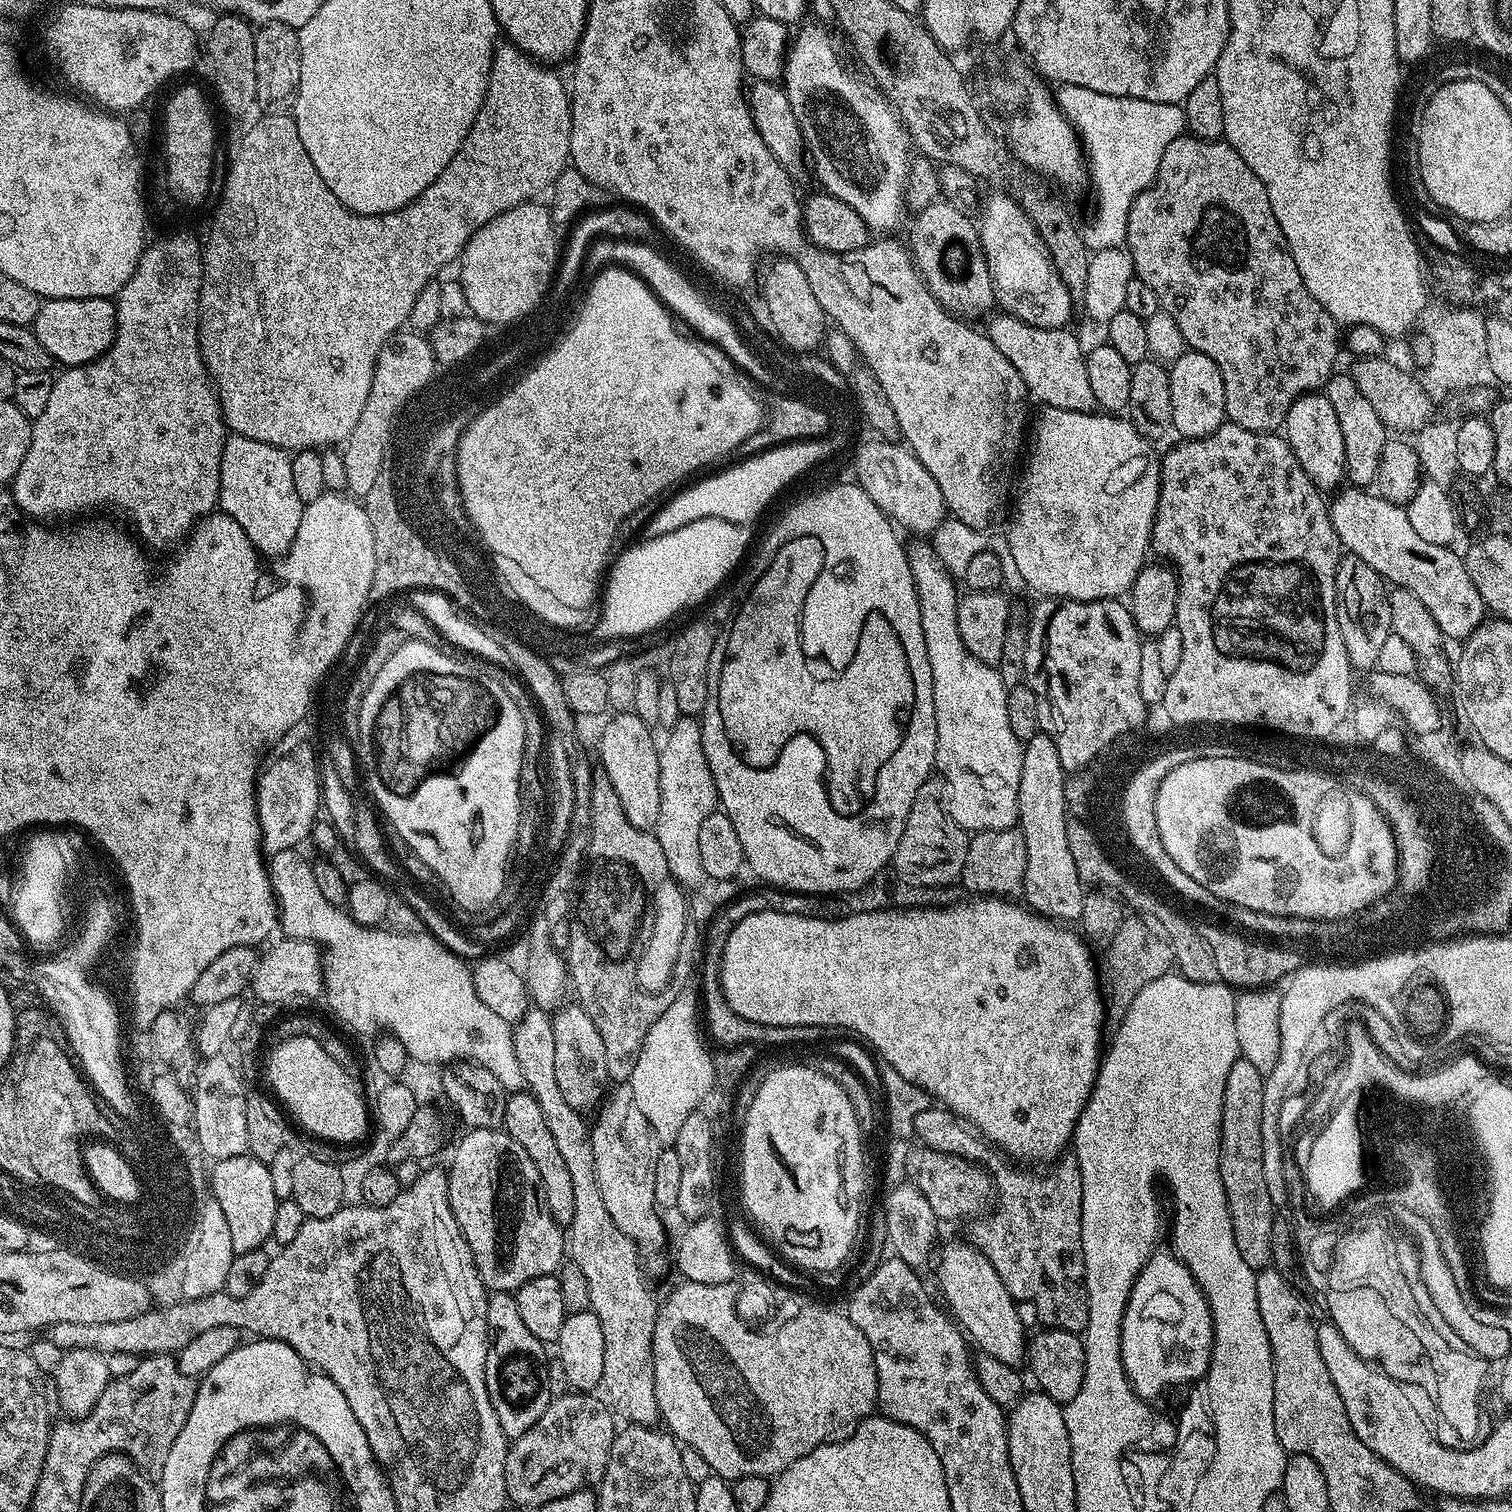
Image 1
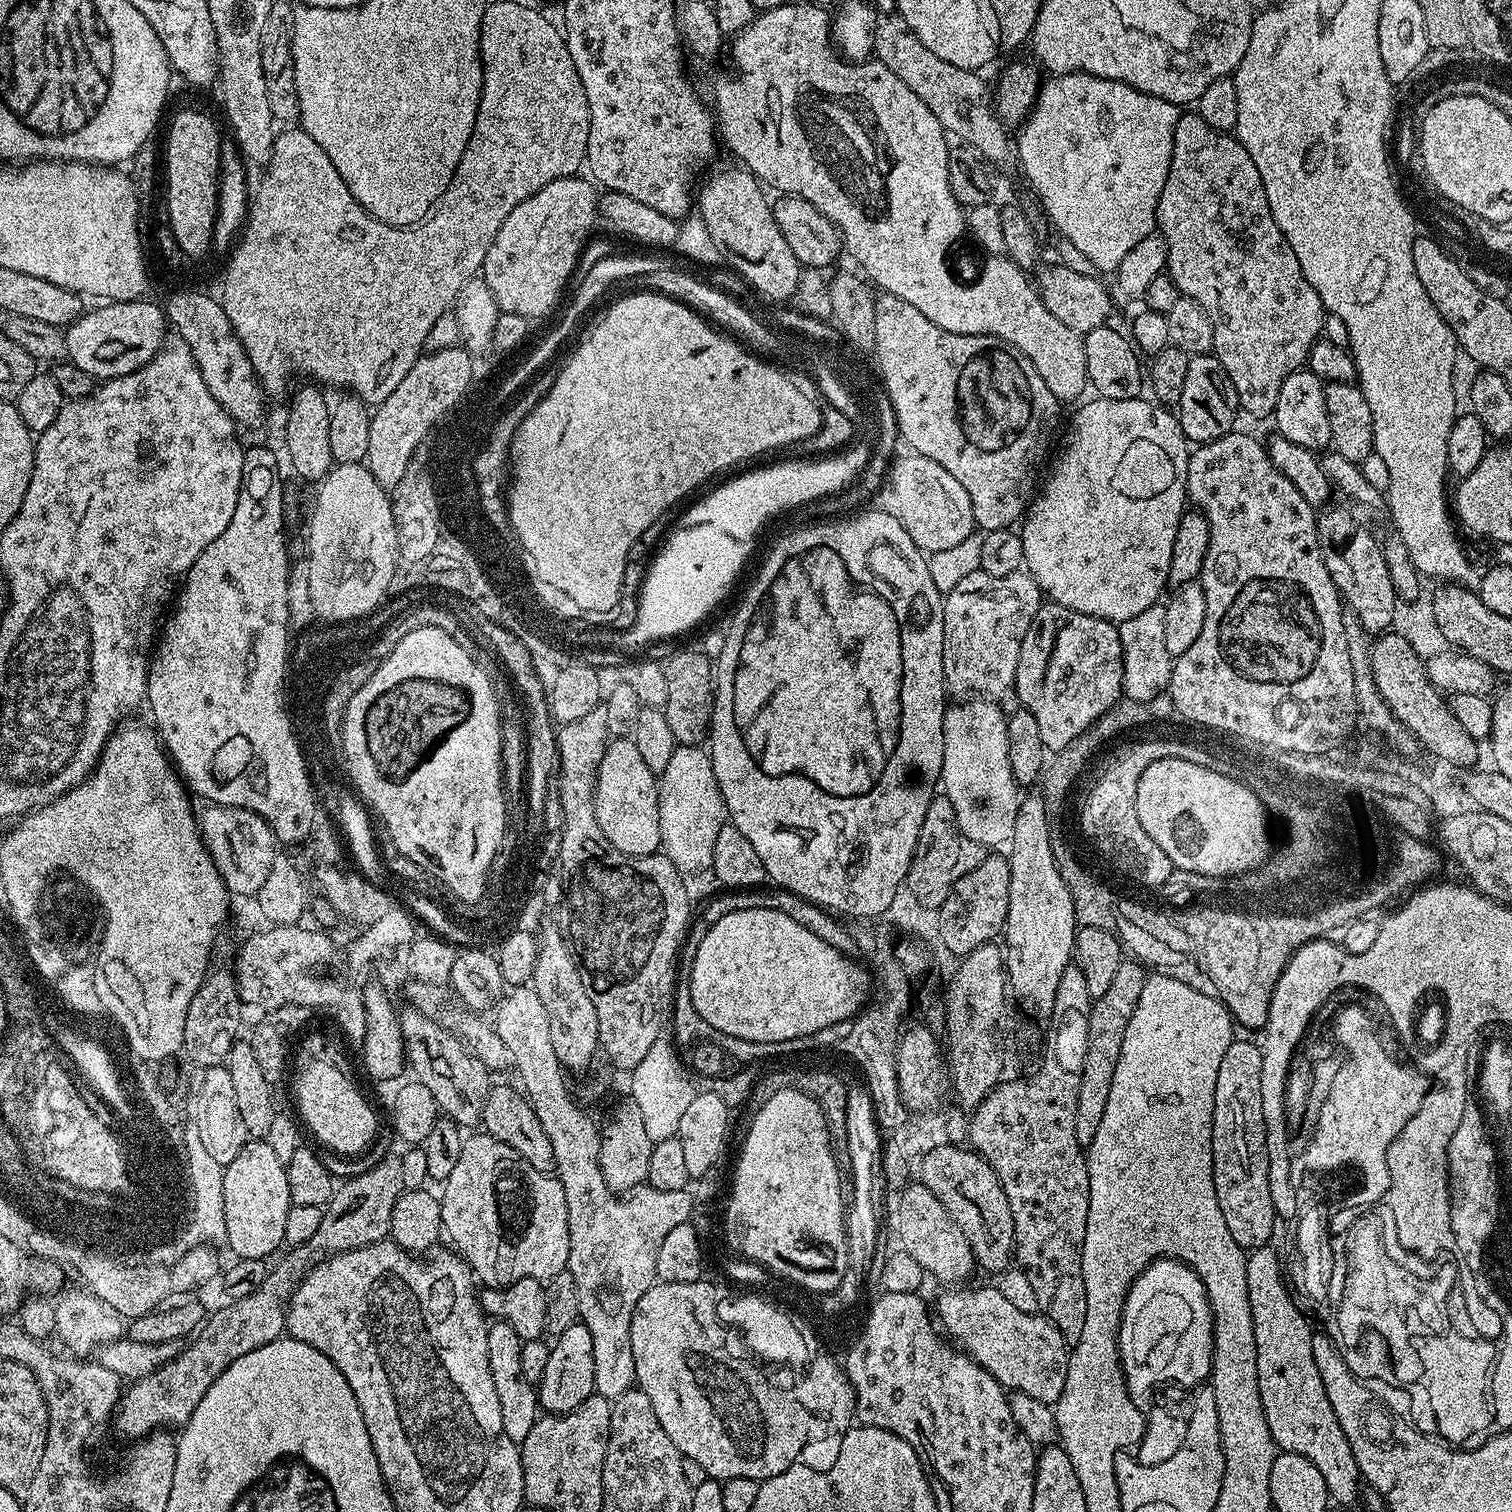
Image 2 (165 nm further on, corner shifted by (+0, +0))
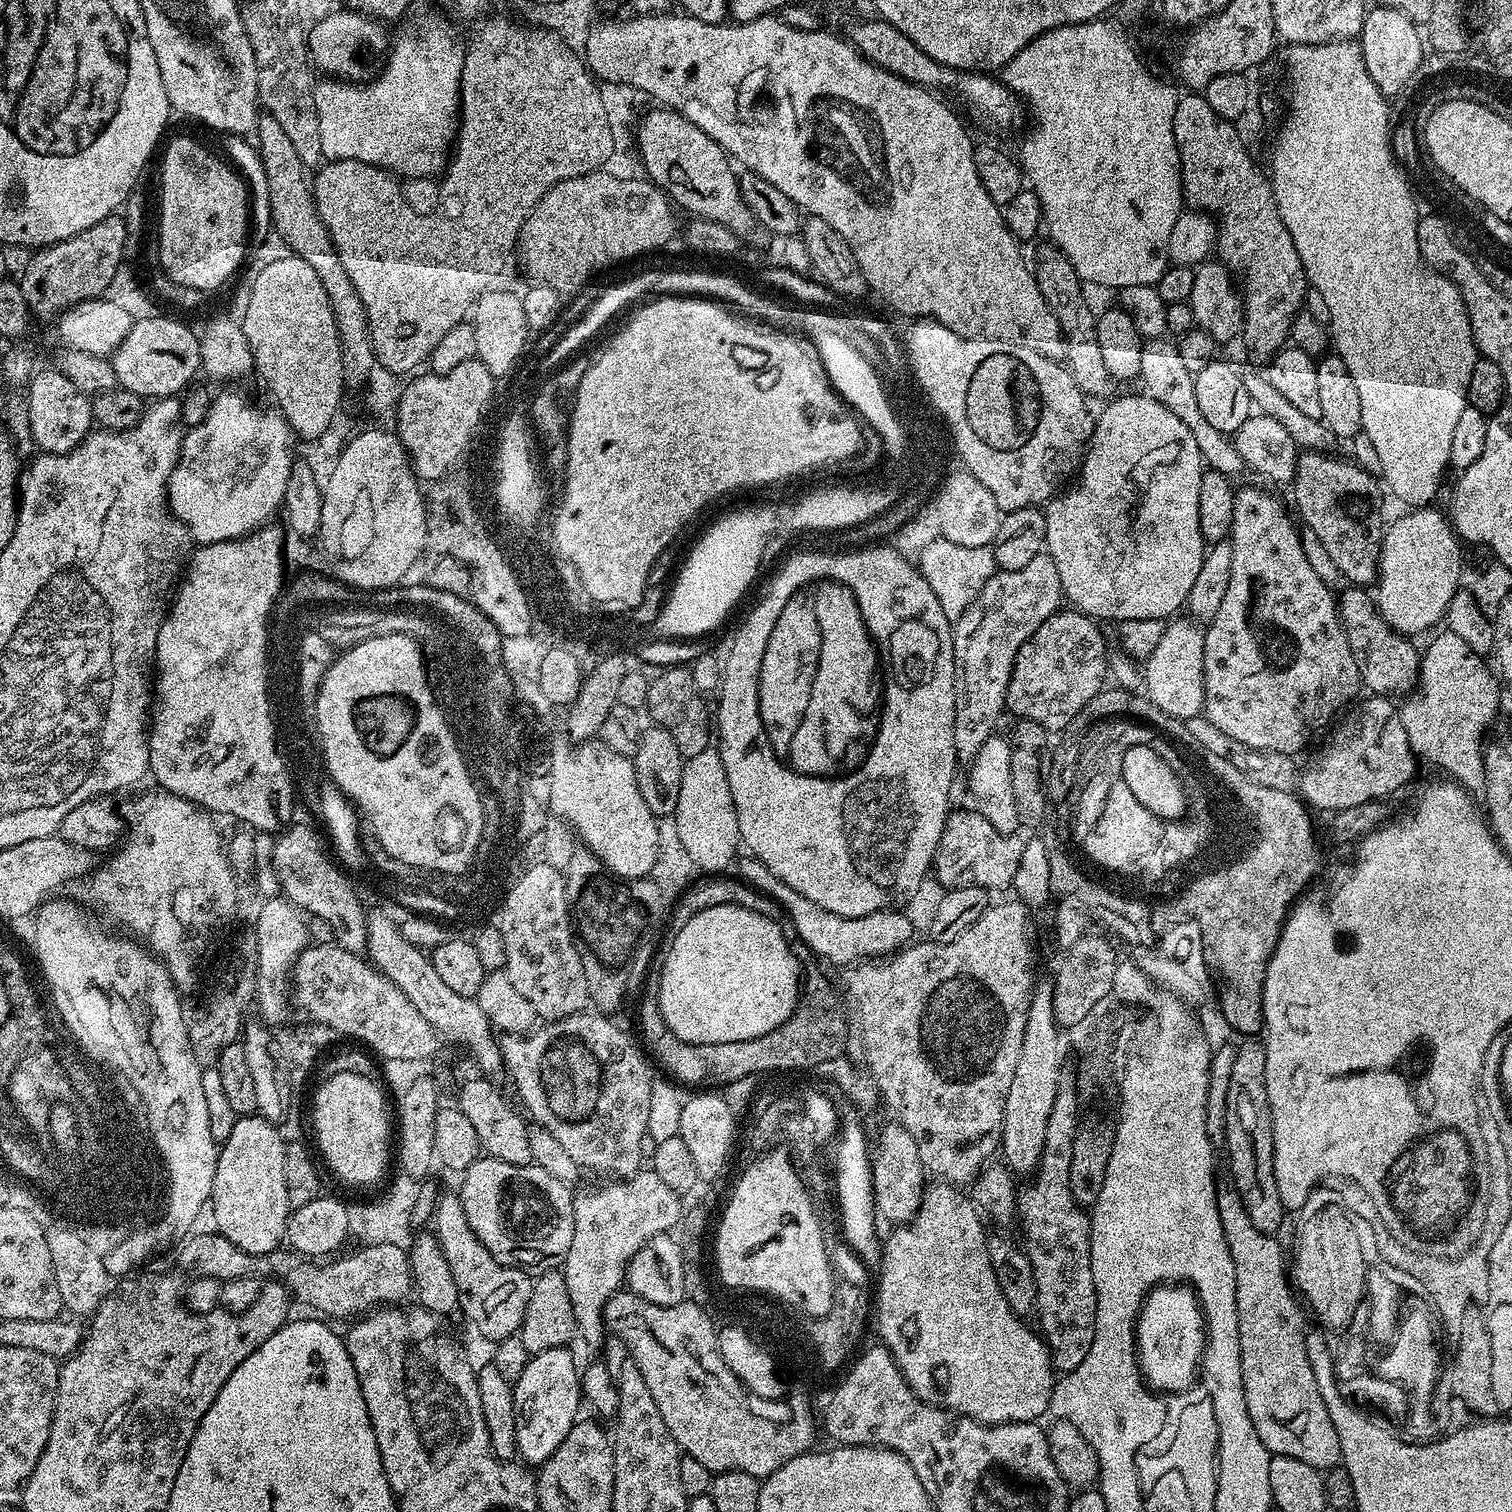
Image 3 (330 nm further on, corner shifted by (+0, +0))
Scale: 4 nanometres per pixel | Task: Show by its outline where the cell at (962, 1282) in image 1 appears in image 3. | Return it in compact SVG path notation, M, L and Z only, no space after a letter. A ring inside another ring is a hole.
M899 1122L888 1124L880 1132L880 1141L874 1144L871 1153L872 1193L876 1203L876 1215L881 1221L889 1220L889 1225L908 1223L920 1208L926 1187L926 1169L918 1158L918 1146L912 1135Z

